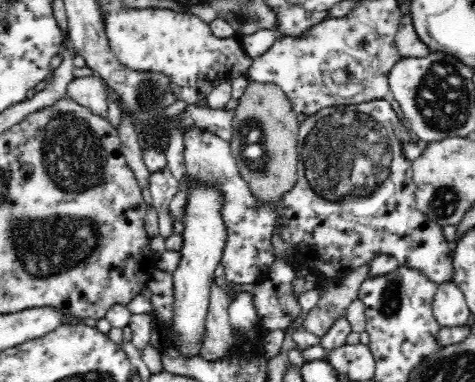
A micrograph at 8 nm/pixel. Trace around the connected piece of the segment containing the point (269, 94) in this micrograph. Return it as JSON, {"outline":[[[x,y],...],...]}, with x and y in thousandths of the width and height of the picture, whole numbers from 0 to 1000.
{"outline":[[[524,212],[501,275],[491,288],[488,361],[482,380],[509,469],[539,521],[581,534],[627,471],[629,356],[627,296],[589,225]]]}

